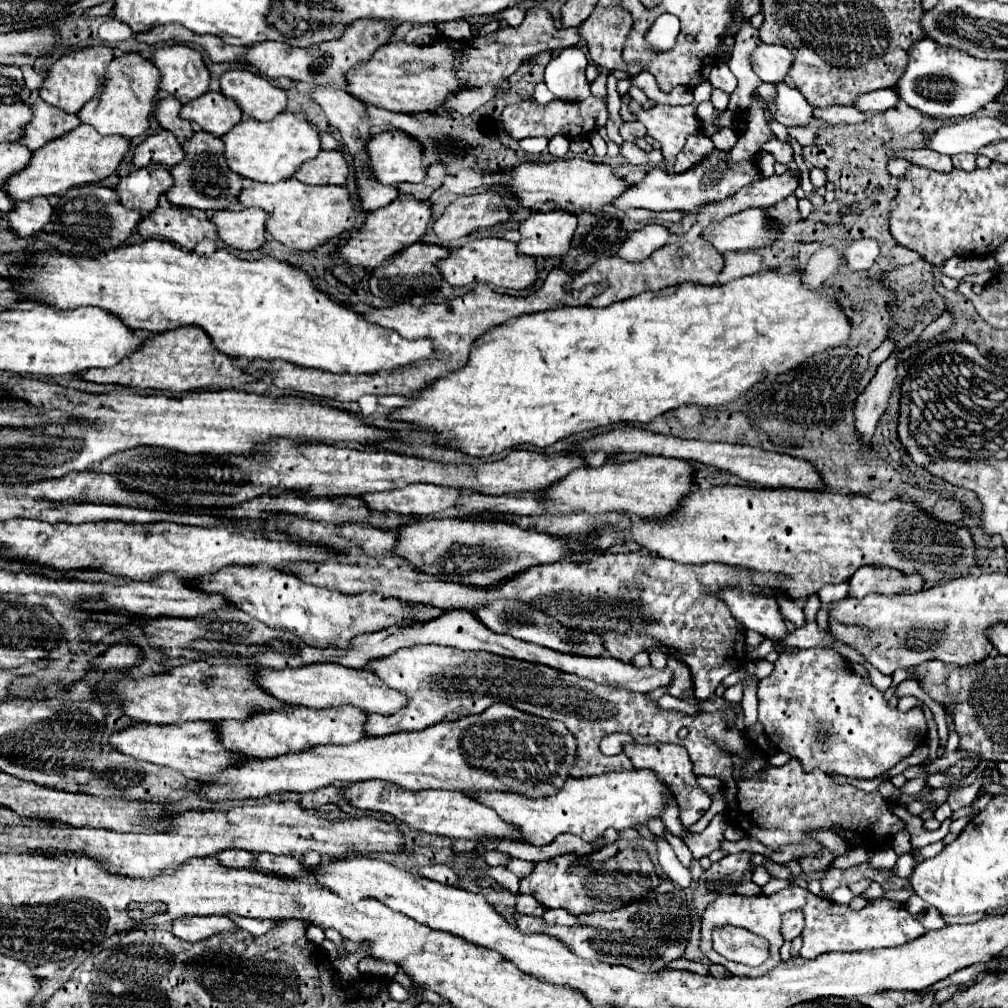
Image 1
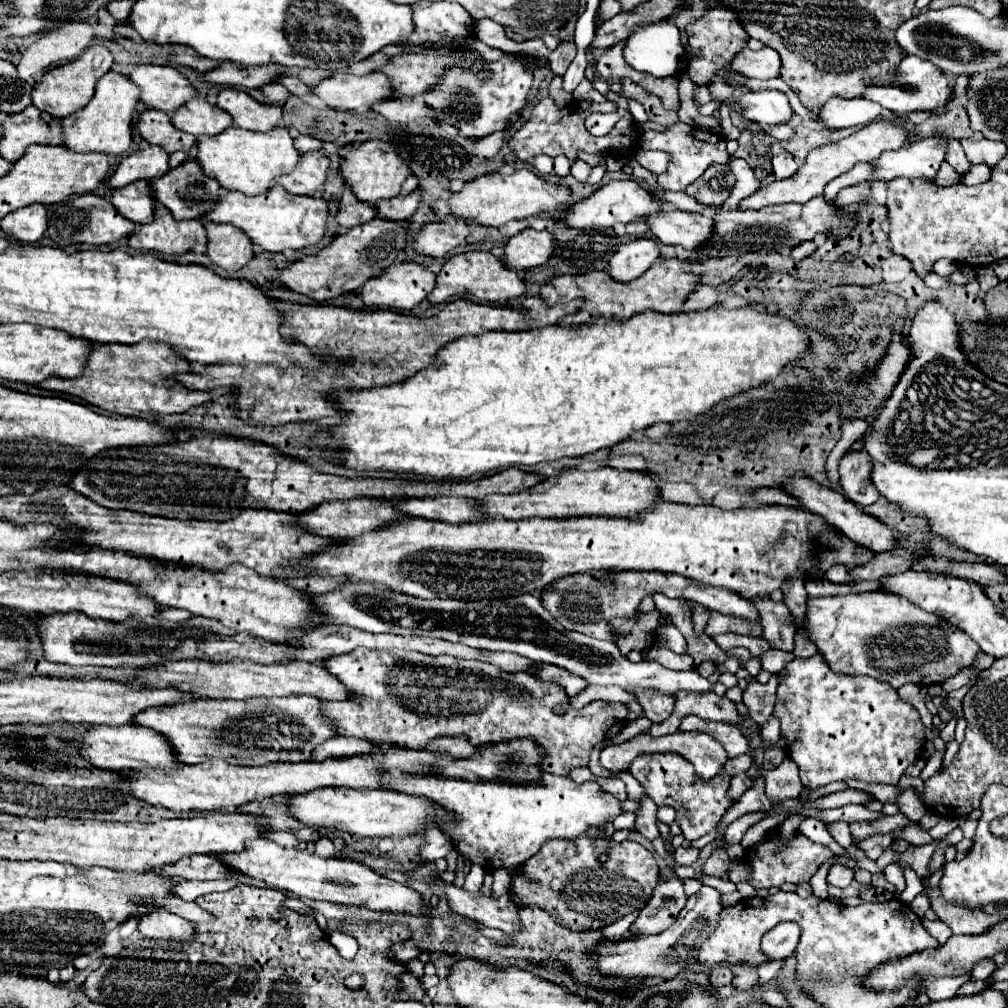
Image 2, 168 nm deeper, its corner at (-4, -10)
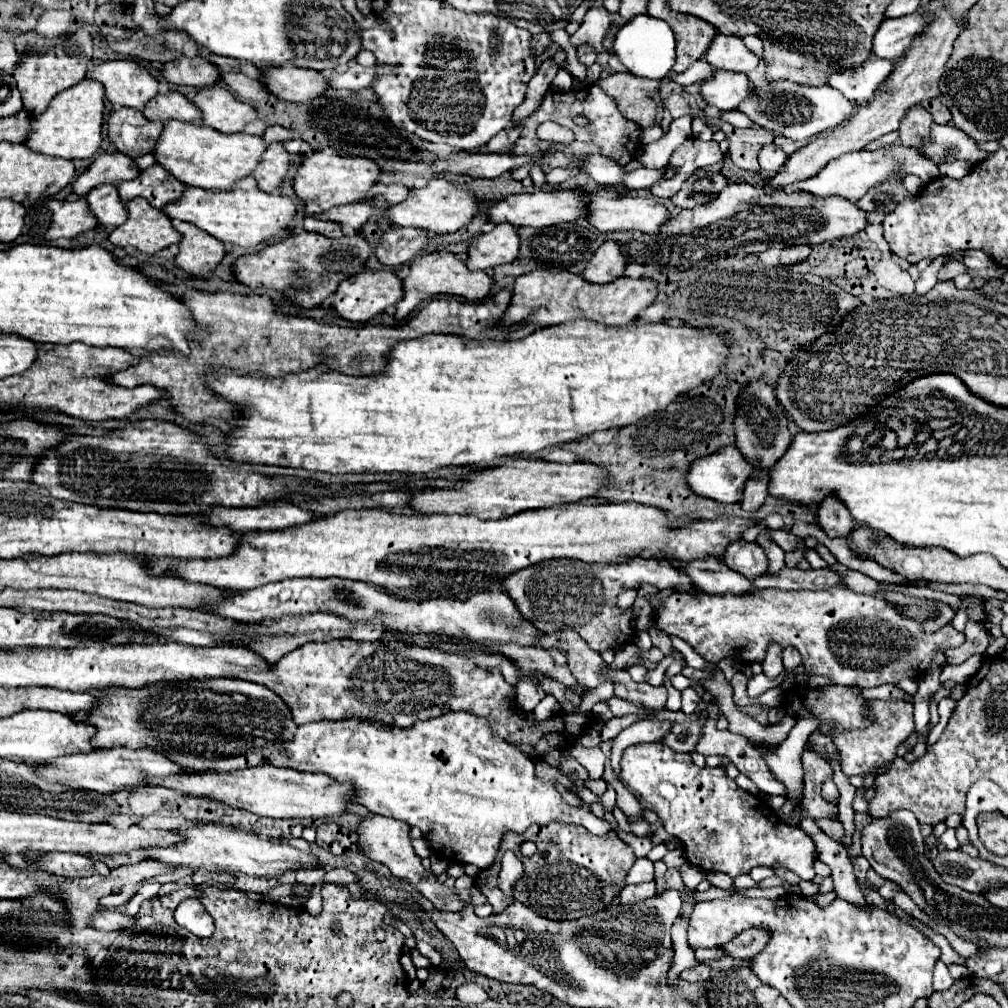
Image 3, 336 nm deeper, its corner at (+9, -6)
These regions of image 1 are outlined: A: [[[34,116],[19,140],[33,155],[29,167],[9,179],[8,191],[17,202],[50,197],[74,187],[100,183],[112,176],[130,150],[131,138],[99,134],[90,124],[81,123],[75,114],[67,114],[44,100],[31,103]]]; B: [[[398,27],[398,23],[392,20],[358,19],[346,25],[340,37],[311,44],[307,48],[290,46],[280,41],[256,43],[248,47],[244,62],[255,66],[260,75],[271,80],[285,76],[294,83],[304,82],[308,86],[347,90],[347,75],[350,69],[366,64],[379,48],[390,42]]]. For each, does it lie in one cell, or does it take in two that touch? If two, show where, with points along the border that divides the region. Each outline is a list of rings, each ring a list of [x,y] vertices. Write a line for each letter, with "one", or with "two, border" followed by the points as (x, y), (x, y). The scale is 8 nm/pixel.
A: two, border (80, 122), (74, 129), (50, 140), (33, 153)
B: one

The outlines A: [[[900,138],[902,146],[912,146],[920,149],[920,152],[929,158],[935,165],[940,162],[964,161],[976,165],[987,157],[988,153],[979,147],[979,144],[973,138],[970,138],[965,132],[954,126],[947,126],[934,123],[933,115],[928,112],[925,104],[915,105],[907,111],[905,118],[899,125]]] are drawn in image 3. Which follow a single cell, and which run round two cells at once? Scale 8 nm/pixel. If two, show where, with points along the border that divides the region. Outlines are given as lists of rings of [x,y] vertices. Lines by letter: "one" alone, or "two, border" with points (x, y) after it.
A: two, border (934, 123), (929, 130), (928, 142), (920, 149)

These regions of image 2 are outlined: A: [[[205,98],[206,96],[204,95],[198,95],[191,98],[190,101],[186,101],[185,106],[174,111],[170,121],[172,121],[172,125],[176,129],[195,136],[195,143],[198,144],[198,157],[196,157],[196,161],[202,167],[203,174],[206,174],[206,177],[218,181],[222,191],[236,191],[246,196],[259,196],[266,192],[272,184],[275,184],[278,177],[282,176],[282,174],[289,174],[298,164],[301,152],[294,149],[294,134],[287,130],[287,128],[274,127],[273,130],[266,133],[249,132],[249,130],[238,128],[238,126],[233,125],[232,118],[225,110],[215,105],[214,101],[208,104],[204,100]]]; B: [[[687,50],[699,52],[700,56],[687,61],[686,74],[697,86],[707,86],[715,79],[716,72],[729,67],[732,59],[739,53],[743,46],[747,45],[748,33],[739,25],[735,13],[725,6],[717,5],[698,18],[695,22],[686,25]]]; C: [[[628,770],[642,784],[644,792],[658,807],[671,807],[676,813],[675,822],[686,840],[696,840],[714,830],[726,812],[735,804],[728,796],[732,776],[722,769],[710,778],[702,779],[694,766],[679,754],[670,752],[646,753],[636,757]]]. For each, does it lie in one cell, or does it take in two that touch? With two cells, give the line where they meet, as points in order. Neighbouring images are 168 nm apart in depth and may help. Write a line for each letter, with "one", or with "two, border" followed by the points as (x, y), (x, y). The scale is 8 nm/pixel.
A: two, border (232, 125), (228, 125), (216, 135), (200, 134), (195, 137)
B: one
C: one

